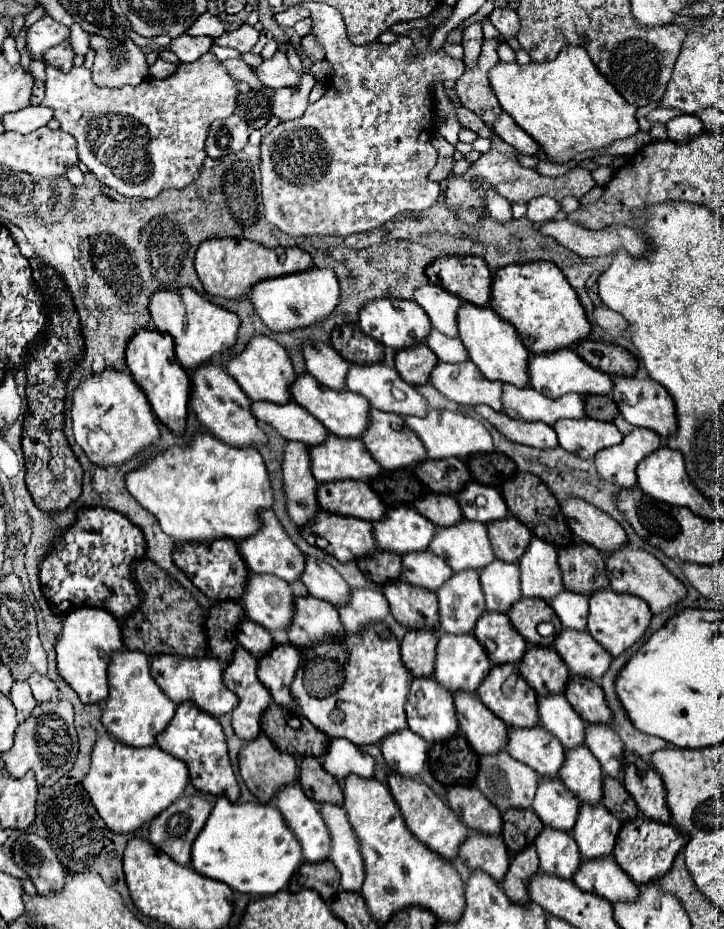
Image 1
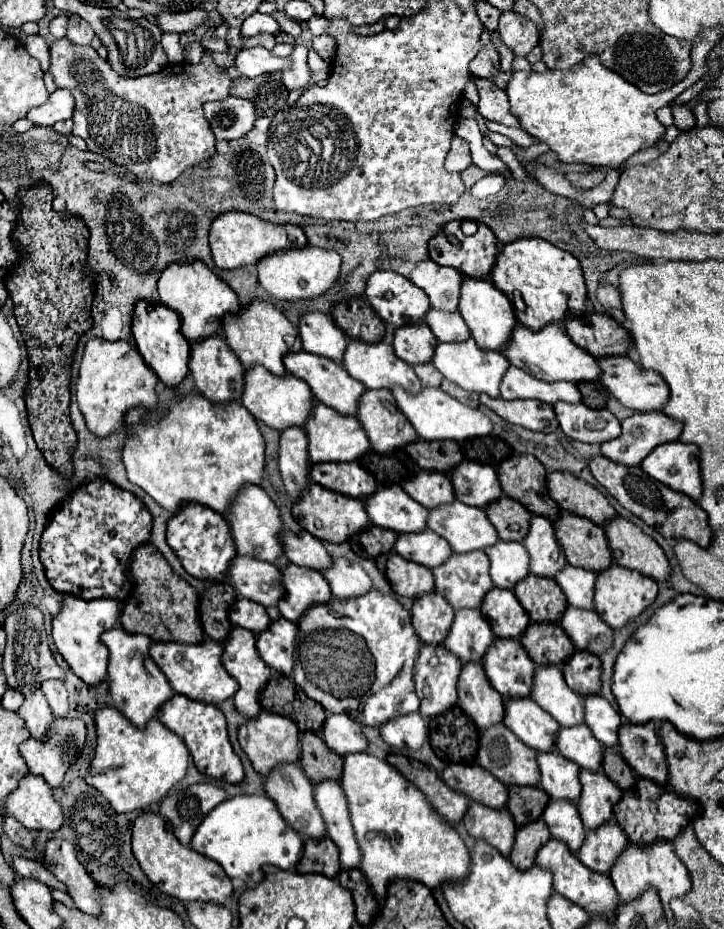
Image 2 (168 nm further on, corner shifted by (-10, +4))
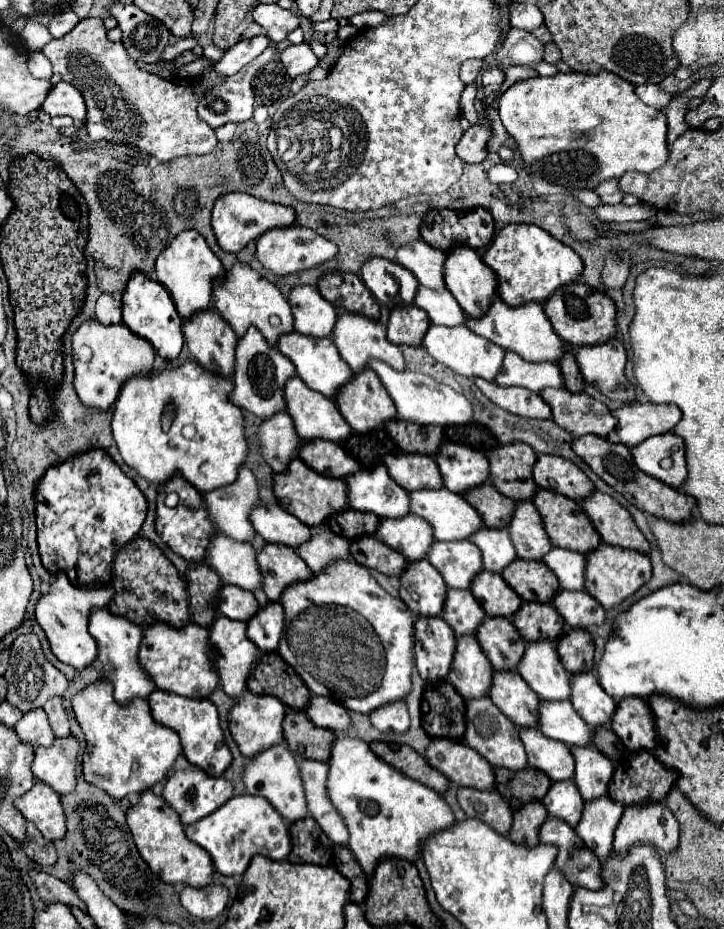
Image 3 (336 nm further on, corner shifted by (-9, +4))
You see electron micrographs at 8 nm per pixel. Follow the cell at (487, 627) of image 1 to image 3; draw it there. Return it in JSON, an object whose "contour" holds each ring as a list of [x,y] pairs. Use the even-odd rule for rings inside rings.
{"contour":[[[481,570],[473,582],[471,582],[471,592],[481,604],[481,608],[487,612],[487,616],[511,616],[521,608],[523,600],[505,584],[501,576],[493,576],[493,572]]]}

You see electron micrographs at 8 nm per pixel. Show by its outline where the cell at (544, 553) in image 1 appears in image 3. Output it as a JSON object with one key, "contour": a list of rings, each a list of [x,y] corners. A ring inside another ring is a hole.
{"contour":[[[517,502],[513,518],[507,526],[507,532],[511,536],[511,542],[517,550],[519,558],[525,560],[541,560],[543,554],[547,554],[551,548],[551,542],[547,538],[547,532],[543,528],[541,516],[533,502]]]}

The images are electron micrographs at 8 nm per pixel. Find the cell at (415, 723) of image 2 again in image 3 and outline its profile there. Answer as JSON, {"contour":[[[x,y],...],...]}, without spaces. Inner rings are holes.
{"contour":[[[397,700],[397,704],[387,704],[377,712],[371,712],[369,718],[371,718],[371,724],[381,732],[403,734],[409,730],[409,712],[403,700]]]}

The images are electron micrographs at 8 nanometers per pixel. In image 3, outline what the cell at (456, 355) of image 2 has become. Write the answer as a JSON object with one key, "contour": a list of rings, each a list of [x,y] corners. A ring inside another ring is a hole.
{"contour":[[[431,324],[425,338],[423,338],[423,346],[437,362],[445,364],[447,368],[455,370],[457,374],[467,376],[467,378],[481,376],[481,378],[491,380],[491,382],[495,380],[495,376],[503,364],[503,356],[505,356],[503,348],[497,348],[497,344],[489,344],[489,340],[485,340],[483,336],[477,336],[467,326],[445,328],[439,324]]]}

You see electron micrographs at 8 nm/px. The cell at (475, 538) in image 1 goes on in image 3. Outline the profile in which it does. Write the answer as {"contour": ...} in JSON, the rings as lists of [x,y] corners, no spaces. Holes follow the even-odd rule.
{"contour":[[[447,488],[409,492],[409,510],[433,526],[435,540],[465,540],[483,528],[469,502]]]}

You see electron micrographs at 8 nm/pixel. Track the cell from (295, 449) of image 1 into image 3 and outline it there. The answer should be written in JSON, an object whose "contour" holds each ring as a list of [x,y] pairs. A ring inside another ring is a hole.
{"contour":[[[277,412],[277,416],[269,416],[269,420],[263,420],[263,424],[257,430],[259,452],[261,452],[263,460],[273,468],[273,472],[285,472],[291,458],[295,458],[299,442],[301,440],[299,440],[299,436],[295,432],[295,426],[293,426],[293,420],[287,412]]]}

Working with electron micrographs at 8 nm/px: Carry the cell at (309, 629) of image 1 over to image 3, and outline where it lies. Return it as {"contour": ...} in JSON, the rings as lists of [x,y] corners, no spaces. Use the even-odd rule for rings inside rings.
{"contour":[[[265,544],[257,552],[257,564],[263,574],[263,590],[273,602],[281,598],[285,586],[313,576],[311,568],[299,558],[299,554],[285,544]]]}

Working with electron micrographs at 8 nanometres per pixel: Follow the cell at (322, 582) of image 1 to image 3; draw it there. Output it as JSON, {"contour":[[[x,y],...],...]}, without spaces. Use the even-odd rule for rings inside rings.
{"contour":[[[263,500],[251,510],[251,526],[271,544],[285,544],[297,548],[307,542],[309,526],[301,524],[293,514],[285,512],[279,504],[265,504]]]}

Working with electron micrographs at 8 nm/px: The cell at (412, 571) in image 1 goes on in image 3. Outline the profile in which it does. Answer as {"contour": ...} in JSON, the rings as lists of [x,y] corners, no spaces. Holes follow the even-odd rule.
{"contour":[[[409,514],[401,520],[381,520],[377,538],[407,560],[421,560],[427,556],[429,544],[433,544],[433,530],[425,520]]]}

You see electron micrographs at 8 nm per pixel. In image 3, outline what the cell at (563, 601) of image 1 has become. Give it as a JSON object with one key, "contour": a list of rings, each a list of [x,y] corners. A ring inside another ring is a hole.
{"contour":[[[553,546],[543,562],[555,572],[559,586],[565,590],[581,590],[585,584],[585,556],[567,548]]]}

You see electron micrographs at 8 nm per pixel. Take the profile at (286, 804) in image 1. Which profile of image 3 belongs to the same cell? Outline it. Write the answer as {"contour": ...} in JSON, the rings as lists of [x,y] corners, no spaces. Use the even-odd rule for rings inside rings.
{"contour":[[[285,742],[271,746],[267,750],[261,750],[257,756],[249,758],[249,762],[243,768],[243,784],[249,794],[253,796],[263,796],[273,804],[273,808],[287,820],[287,822],[297,822],[309,814],[307,802],[305,802],[305,792],[303,792],[303,782],[299,776],[299,766],[293,758],[293,752]]]}

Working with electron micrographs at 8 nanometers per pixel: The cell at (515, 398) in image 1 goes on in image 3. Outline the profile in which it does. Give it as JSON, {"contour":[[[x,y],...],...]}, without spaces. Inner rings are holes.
{"contour":[[[505,352],[505,360],[495,382],[499,386],[523,386],[531,392],[541,392],[547,386],[563,386],[557,364],[529,364],[529,360],[521,360],[515,352]]]}

